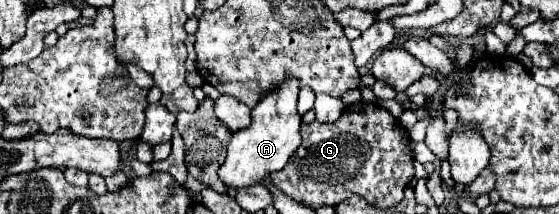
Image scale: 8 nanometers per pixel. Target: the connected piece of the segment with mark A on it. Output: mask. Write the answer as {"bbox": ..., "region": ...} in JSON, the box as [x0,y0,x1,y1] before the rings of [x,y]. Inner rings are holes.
{"bbox":[218,76,302,192],"region":[[[286,76],[286,80],[278,88],[262,94],[264,98],[252,110],[250,126],[232,134],[228,142],[226,160],[218,170],[218,176],[228,186],[228,192],[234,192],[234,188],[254,186],[262,178],[266,178],[266,174],[282,170],[292,158],[292,154],[298,150],[302,142],[300,138],[302,116],[296,110],[298,88],[300,88],[298,80],[294,76]]]}

